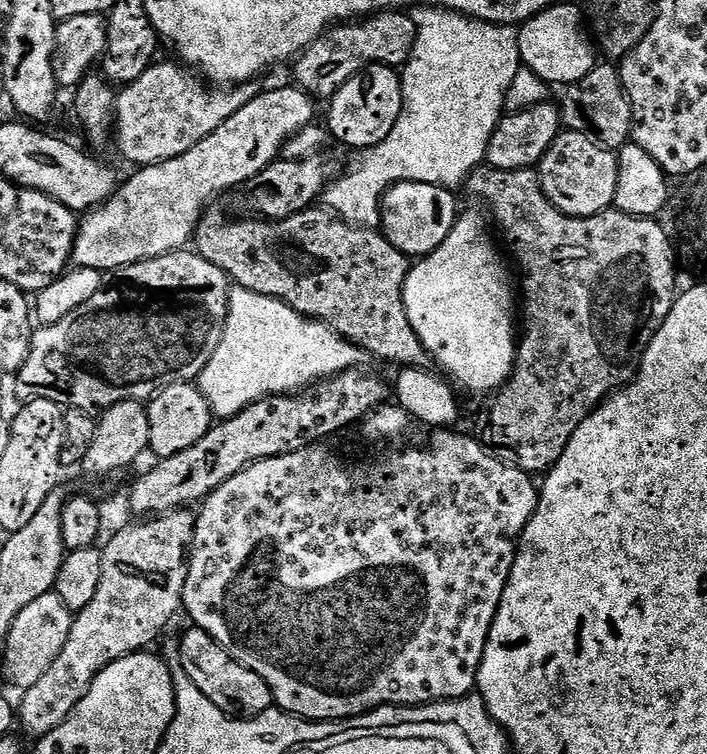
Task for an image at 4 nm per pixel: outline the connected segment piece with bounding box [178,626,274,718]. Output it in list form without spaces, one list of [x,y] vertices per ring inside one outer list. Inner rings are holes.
[[[195,626],[189,627],[189,632],[180,640],[180,660],[178,667],[184,671],[186,678],[218,706],[225,714],[233,718],[251,718],[262,714],[267,708],[273,707],[272,691],[254,670],[242,666],[242,662],[235,660],[206,630]]]

